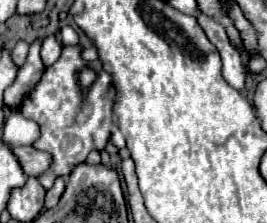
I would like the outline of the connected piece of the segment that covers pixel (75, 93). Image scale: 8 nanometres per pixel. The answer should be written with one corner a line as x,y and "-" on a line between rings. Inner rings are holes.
62,46
62,54
56,64
44,70
42,80
36,84
36,88
24,98
22,102
22,114
32,118
40,124
42,136
34,142
38,150
46,150
52,154
54,164
48,172
44,172
38,180
44,186
44,190
52,188
54,180
58,176
68,176
72,168
82,164
86,156
96,150
104,152
108,140
110,140
110,128
112,128
112,106
116,100
116,88
112,84
112,78
108,72
102,70
102,62
86,62
82,60
82,46
-
84,68
94,70
96,80
90,84
90,88
84,92
80,88
80,72

